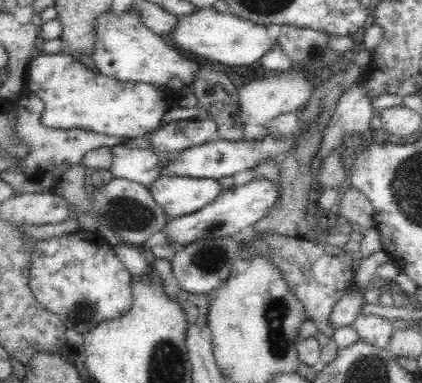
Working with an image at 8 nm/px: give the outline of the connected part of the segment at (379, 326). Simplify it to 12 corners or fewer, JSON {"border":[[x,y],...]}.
{"border":[[360,313],[350,327],[361,340],[387,349],[395,333],[390,319]]}

